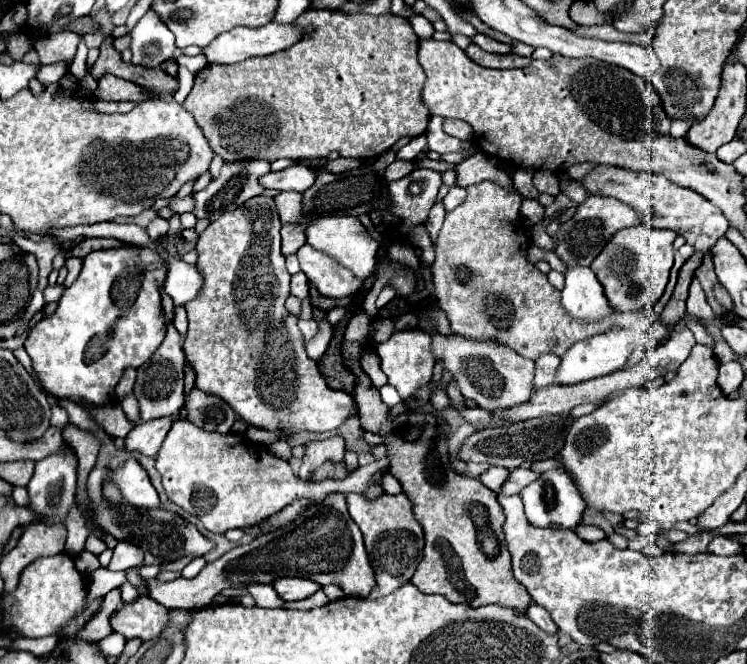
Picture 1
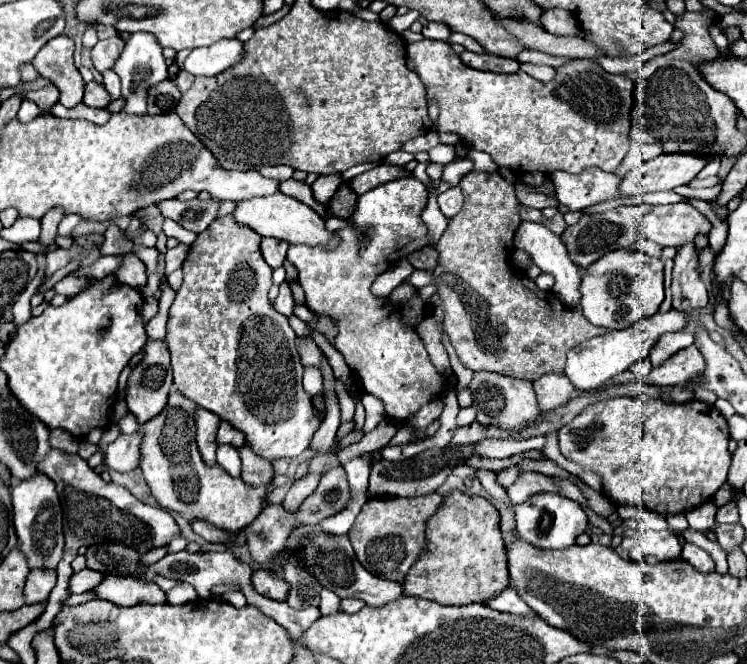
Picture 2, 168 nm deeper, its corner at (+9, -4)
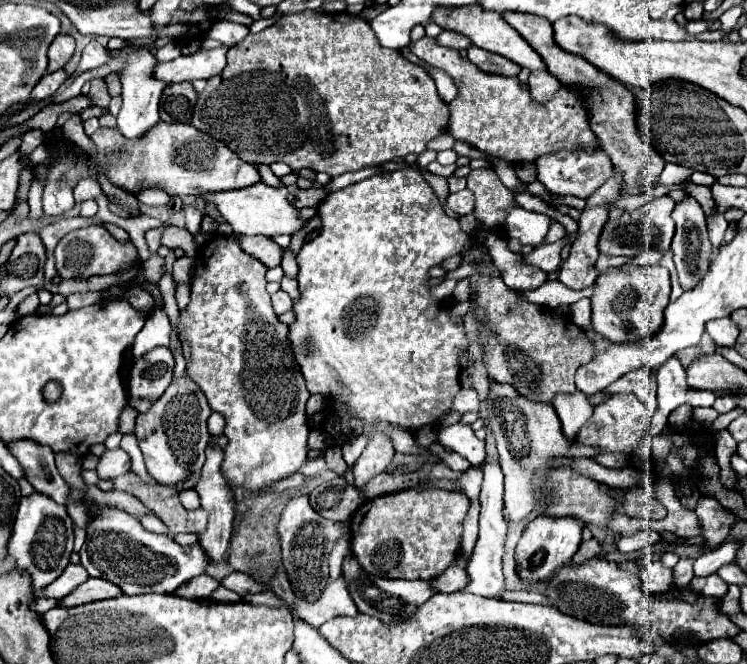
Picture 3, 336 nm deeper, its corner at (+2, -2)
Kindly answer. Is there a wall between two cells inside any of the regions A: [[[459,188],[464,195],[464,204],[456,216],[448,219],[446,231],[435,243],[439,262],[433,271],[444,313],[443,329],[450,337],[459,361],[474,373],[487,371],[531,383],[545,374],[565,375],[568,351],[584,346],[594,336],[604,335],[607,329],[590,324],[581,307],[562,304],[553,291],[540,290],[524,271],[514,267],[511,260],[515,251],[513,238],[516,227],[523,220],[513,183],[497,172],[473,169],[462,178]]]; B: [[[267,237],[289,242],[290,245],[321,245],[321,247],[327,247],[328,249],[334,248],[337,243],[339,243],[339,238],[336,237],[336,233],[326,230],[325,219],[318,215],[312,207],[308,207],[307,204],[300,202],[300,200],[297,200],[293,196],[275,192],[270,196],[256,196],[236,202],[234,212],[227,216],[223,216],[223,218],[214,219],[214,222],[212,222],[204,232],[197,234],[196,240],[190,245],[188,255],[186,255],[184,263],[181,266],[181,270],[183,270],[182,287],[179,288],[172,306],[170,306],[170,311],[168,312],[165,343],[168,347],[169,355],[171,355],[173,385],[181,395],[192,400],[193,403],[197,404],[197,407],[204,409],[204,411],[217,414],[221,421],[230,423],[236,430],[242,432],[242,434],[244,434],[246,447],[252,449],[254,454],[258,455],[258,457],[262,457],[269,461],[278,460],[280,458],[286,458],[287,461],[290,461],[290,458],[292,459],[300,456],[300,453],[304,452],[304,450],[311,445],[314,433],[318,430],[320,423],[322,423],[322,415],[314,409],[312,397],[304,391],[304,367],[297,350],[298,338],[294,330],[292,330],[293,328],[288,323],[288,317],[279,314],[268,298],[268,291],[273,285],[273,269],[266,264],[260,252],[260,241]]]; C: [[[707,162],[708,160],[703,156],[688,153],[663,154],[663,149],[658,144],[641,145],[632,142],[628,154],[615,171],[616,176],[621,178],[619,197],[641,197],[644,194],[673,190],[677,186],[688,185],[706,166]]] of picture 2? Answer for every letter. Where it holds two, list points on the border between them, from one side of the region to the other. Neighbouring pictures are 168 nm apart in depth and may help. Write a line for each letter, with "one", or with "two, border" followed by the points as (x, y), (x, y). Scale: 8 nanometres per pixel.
A: one
B: two, border (231, 214), (237, 223), (250, 227), (263, 237)
C: two, border (662, 153), (634, 166), (621, 178)

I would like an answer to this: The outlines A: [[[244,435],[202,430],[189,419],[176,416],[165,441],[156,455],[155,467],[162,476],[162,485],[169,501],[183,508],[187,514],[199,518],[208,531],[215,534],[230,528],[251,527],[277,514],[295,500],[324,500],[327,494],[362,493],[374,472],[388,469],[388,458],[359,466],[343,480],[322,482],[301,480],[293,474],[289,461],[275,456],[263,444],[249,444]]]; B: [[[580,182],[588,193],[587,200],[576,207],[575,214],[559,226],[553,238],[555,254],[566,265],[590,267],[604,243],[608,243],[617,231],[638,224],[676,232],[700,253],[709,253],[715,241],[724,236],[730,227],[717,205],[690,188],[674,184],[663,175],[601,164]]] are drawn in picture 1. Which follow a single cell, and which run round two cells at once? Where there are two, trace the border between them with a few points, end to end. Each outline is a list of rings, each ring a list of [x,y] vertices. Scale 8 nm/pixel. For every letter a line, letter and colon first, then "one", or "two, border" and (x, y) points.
A: one
B: two, border (588, 195), (597, 194), (618, 198), (634, 210), (640, 221), (639, 223)

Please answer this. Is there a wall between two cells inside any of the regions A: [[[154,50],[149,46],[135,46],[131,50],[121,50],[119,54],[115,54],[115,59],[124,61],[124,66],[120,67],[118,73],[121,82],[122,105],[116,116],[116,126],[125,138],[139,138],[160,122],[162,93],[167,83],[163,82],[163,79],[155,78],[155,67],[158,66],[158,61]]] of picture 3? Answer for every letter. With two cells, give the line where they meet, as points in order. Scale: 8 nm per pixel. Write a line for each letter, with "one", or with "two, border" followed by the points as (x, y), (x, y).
A: one

